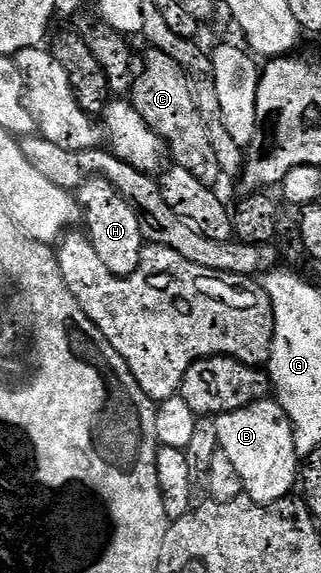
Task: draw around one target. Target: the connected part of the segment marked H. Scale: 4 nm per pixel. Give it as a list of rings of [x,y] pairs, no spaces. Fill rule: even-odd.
[[[100,177],[87,180],[77,188],[75,194],[81,204],[84,224],[89,225],[89,244],[93,246],[95,253],[99,253],[99,261],[103,261],[103,265],[107,265],[107,269],[111,269],[111,273],[116,275],[135,273],[141,264],[141,253],[147,246],[147,240],[141,232],[139,217],[133,204],[123,198],[111,181]]]

